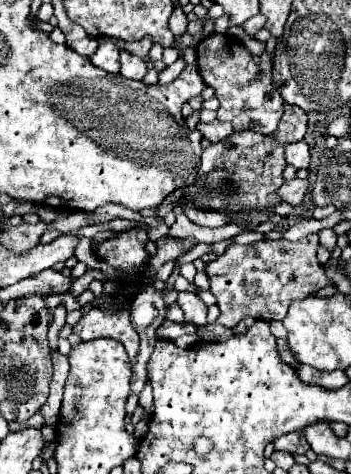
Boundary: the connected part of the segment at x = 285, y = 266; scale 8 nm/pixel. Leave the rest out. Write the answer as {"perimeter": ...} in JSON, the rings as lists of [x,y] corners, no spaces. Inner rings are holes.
{"perimeter":[[[308,234],[302,240],[288,242],[288,240],[260,240],[254,244],[232,244],[220,254],[216,260],[206,264],[206,276],[210,280],[210,292],[216,296],[216,306],[220,308],[218,324],[226,328],[234,328],[244,318],[252,316],[256,320],[282,320],[292,300],[302,300],[308,294],[326,288],[332,280],[324,274],[324,268],[318,264],[316,258],[318,250],[318,234]]]}

